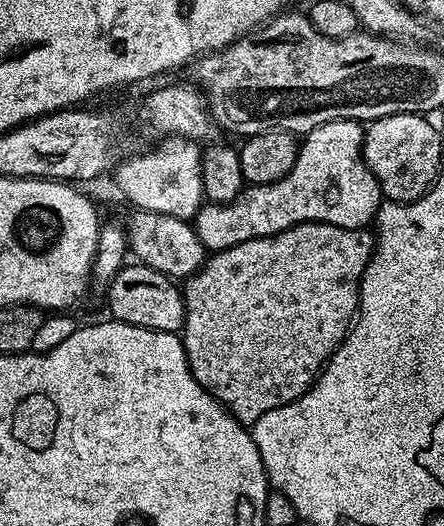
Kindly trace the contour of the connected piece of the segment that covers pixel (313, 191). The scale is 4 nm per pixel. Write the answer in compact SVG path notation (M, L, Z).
M356 120L327 122L315 130L304 133L300 141L295 166L283 177L270 184L249 184L230 204L201 205L195 217L199 242L210 253L222 252L239 242L247 242L264 236L274 236L297 224L319 222L340 228L364 229L374 223L377 207L383 202L379 182L364 162L361 148L364 146L365 128Z

